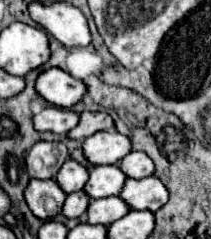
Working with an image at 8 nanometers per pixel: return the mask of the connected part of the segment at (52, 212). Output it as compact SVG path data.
M30 180L24 190L24 198L36 218L50 220L60 214L66 194L54 180Z

